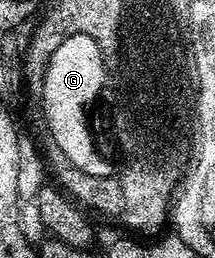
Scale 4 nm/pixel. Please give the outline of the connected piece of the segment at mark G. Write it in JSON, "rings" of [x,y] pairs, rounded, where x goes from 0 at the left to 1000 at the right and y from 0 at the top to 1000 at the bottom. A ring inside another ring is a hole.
{"rings":[[[335,136],[279,167],[279,182],[242,202],[219,248],[214,287],[186,349],[186,411],[214,450],[223,500],[260,543],[279,585],[316,601],[316,632],[335,647],[372,647],[405,678],[516,682],[512,624],[456,581],[437,531],[419,519],[423,473],[381,442],[400,403],[460,388],[460,360],[488,314],[484,229],[470,225],[465,182],[447,151],[409,136]]]}

